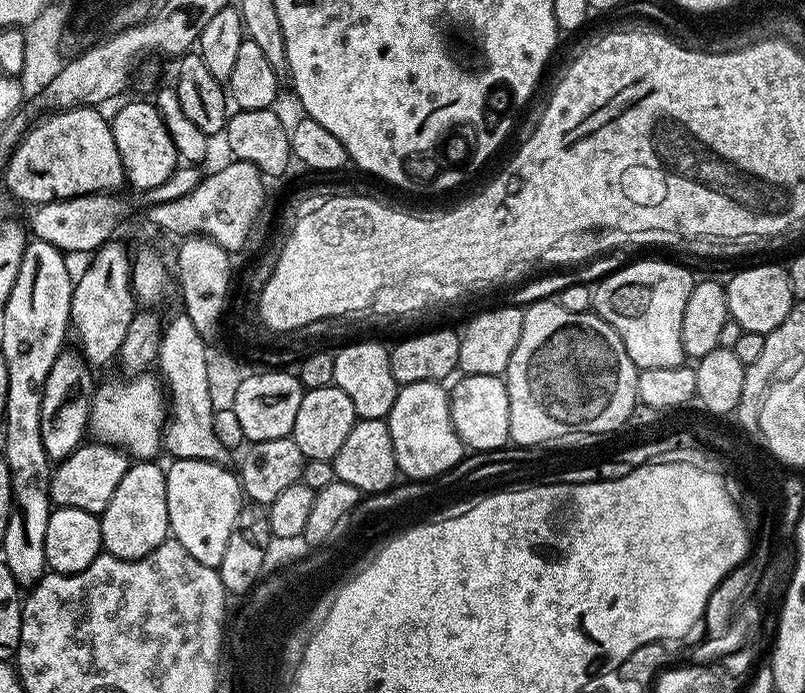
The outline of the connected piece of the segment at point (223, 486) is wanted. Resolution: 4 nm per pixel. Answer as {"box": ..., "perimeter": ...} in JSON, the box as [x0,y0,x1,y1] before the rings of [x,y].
{"box":[164,460,242,569],"perimeter":[[[172,460],[164,474],[171,539],[182,542],[198,562],[217,569],[234,520],[242,509],[240,477],[231,467],[205,460]]]}

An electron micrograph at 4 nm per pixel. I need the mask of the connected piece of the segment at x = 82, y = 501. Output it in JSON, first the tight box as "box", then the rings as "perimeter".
{"box":[48,442,129,514],"perimeter":[[[85,442],[51,469],[48,482],[51,503],[58,508],[73,508],[97,514],[104,512],[110,498],[114,498],[114,490],[118,490],[118,482],[122,482],[128,467],[129,457],[119,448]]]}

